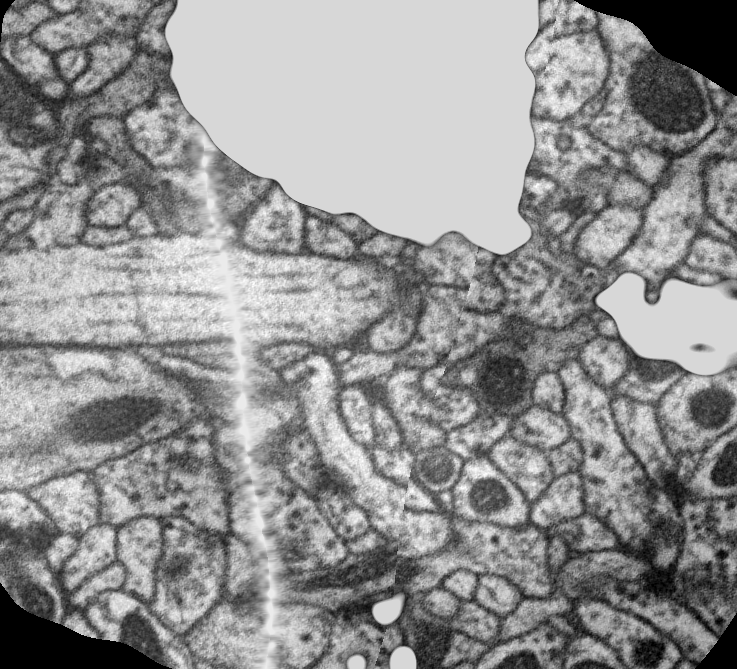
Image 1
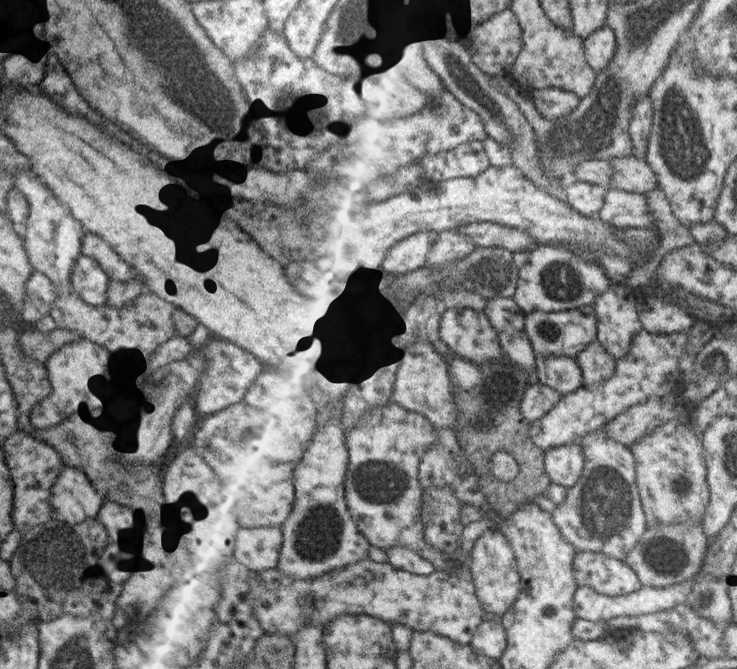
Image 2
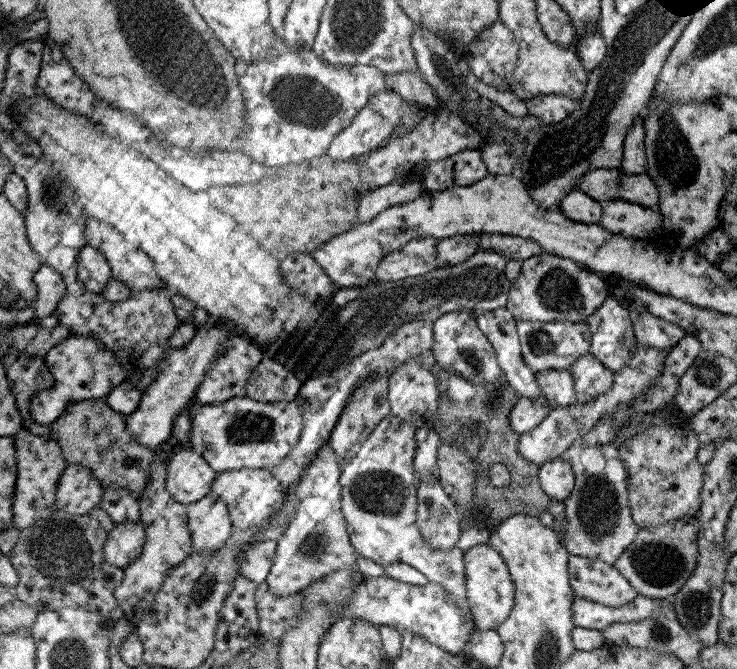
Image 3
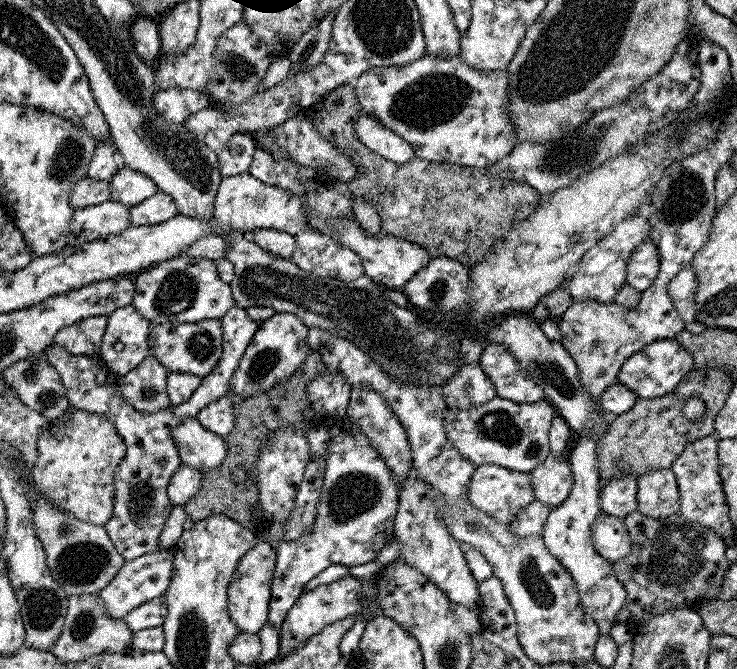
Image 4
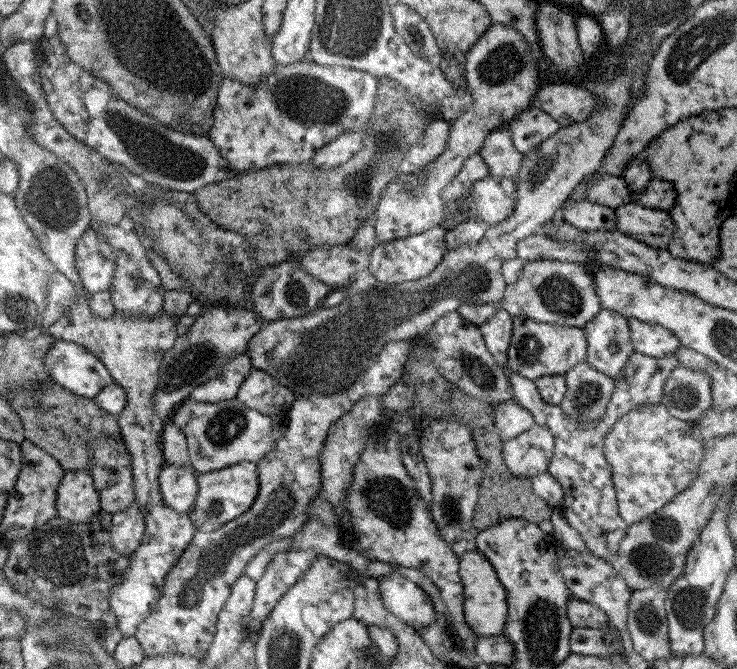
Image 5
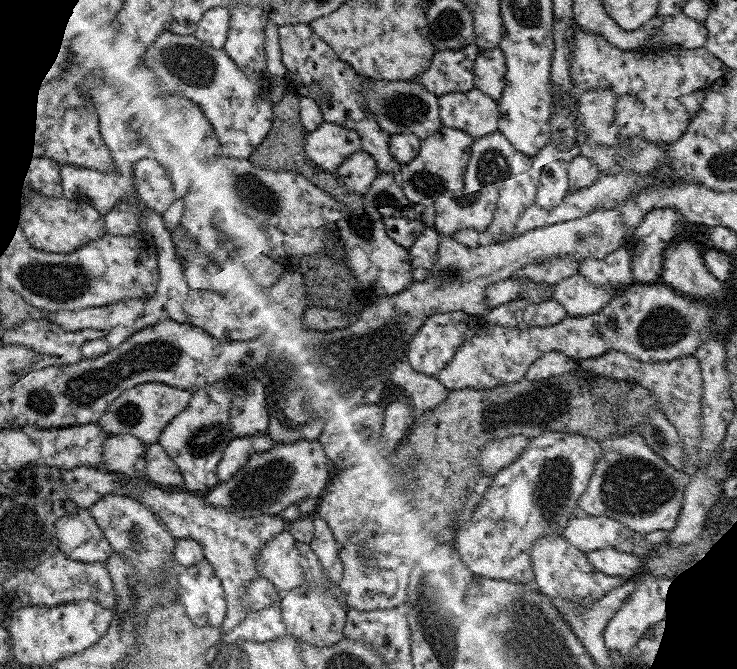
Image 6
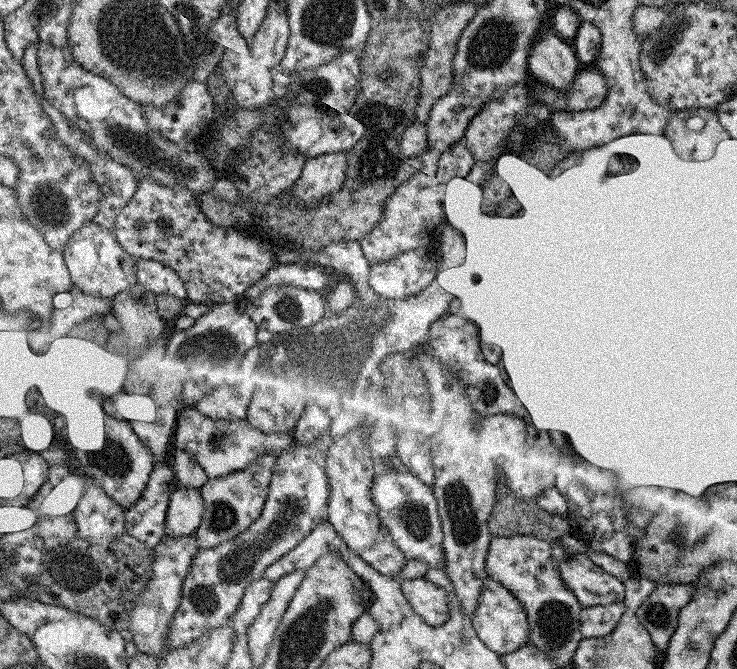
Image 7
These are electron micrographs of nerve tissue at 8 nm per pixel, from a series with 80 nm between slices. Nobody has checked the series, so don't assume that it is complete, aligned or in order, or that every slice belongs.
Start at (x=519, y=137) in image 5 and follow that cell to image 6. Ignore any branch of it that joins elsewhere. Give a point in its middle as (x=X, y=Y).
(x=615, y=269)

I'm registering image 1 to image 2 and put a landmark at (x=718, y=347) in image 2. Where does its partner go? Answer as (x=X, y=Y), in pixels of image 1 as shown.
(x=656, y=539)

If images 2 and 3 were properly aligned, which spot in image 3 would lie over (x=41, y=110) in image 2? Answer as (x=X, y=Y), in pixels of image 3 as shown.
(x=45, y=101)

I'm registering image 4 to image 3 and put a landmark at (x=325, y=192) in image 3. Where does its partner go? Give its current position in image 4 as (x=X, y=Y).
(x=411, y=192)

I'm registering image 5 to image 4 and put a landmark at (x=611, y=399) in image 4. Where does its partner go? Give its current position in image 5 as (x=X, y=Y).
(x=125, y=399)

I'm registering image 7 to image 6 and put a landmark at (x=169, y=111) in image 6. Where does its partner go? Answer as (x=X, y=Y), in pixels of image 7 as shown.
(x=509, y=629)

